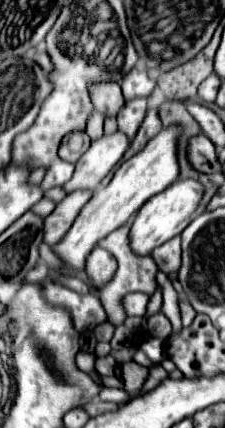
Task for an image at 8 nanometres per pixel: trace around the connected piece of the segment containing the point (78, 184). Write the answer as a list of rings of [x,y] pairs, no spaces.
[[[122,132],[112,136],[102,136],[100,140],[92,142],[90,148],[82,154],[76,162],[74,176],[62,186],[66,194],[74,190],[96,190],[106,174],[116,166],[116,162],[124,156],[128,148],[128,138]]]

